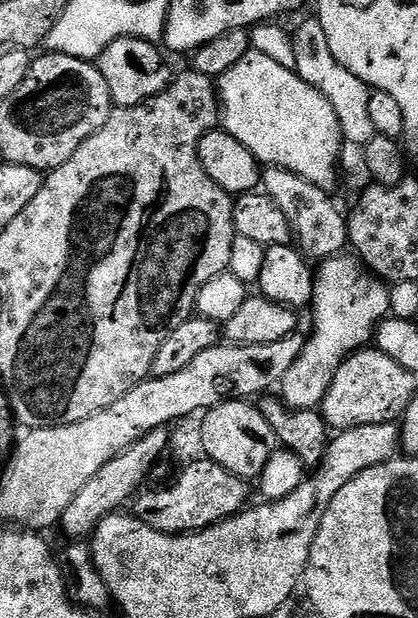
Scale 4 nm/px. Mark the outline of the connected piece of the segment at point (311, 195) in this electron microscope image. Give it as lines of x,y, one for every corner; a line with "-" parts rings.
269,166
263,172
263,192
281,207
289,218
292,235
302,253
310,261
328,260
346,251
349,244
349,221
346,213
337,209
330,193
324,192
312,180
284,166

